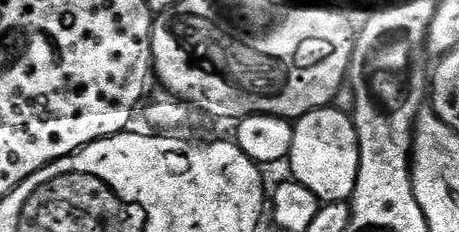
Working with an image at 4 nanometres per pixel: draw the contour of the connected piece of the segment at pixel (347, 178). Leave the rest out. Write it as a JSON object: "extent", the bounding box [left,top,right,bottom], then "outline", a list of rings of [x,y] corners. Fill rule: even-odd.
{"extent":[289,106,359,204],"outline":[[[334,106],[310,111],[294,120],[293,145],[289,156],[290,178],[305,185],[319,198],[320,204],[347,203],[357,185],[359,172],[359,138],[354,118]]]}

